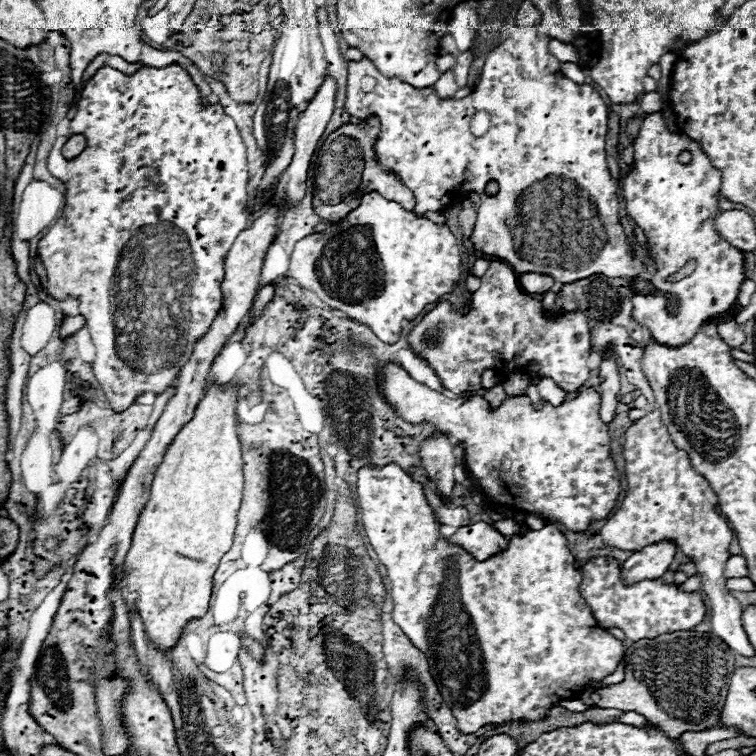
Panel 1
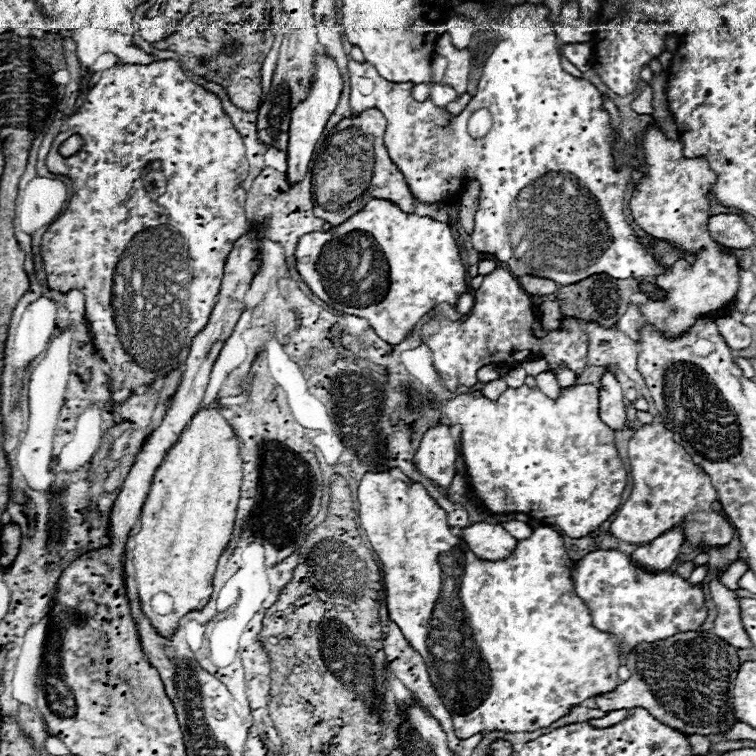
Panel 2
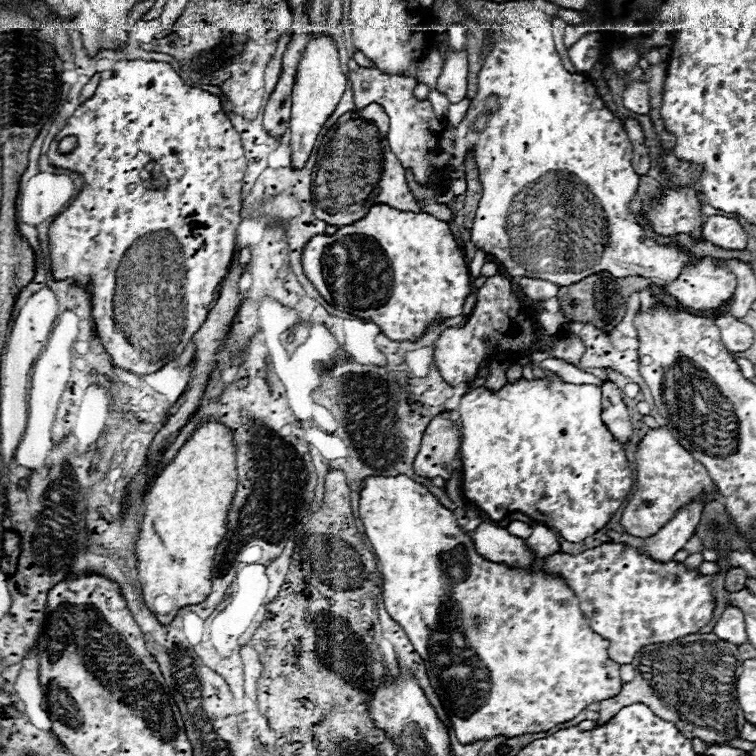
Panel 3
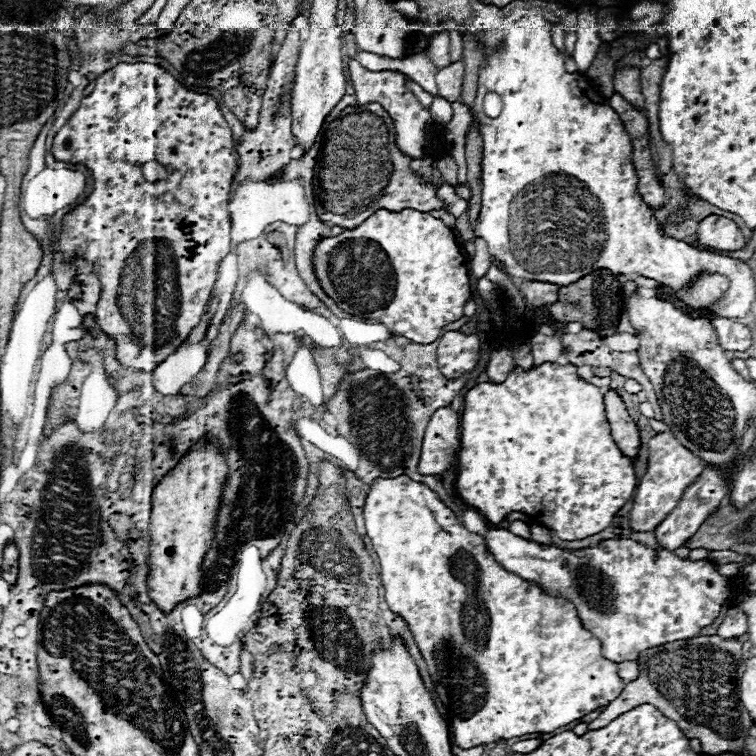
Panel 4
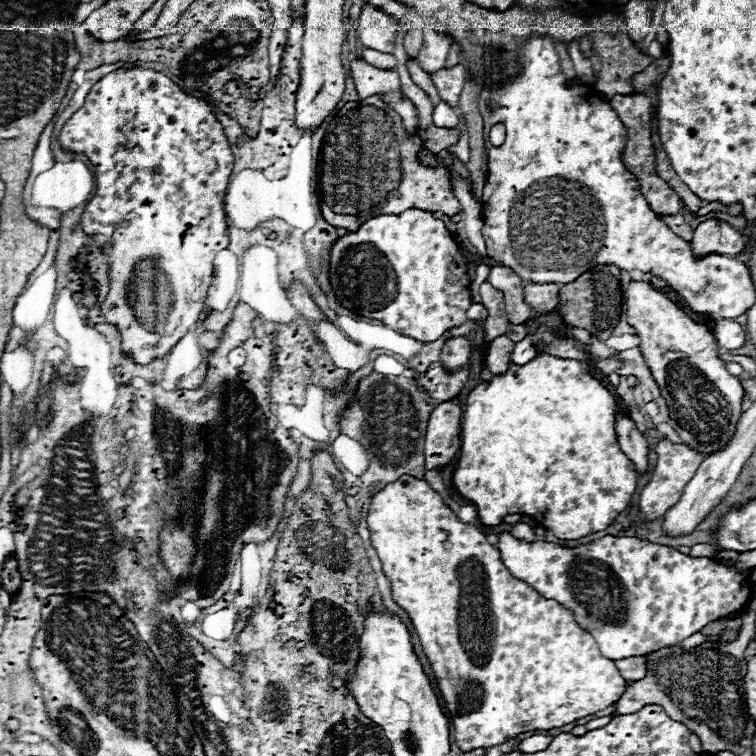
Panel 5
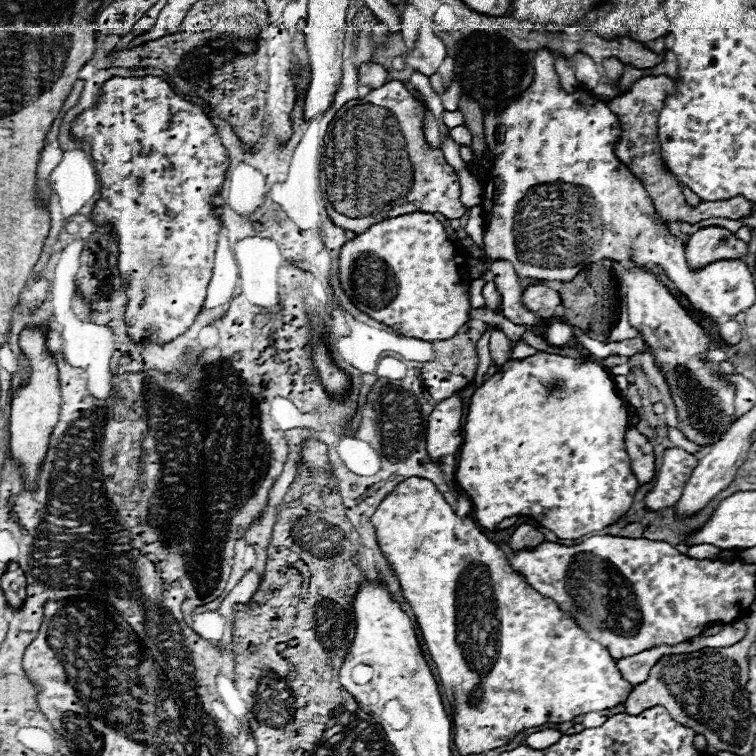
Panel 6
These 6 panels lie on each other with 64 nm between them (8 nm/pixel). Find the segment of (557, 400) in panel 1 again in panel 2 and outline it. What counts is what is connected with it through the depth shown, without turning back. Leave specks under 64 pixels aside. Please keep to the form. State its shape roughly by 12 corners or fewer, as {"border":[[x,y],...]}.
{"border":[[540,373],[536,386],[549,398],[560,395],[560,386],[552,373]]}

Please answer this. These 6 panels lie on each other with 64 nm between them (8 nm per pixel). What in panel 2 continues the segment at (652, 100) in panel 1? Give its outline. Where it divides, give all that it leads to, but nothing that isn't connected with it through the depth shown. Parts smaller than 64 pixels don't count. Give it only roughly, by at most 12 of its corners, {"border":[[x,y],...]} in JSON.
{"border":[[644,86],[632,102],[638,114],[654,112],[651,86]]}

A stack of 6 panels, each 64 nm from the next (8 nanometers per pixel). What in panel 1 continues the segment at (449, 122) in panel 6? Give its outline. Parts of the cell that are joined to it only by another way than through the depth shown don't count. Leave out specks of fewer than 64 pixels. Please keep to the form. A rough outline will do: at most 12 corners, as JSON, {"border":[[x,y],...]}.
{"border":[[446,70],[434,84],[438,96],[454,96],[456,80],[454,72]]}

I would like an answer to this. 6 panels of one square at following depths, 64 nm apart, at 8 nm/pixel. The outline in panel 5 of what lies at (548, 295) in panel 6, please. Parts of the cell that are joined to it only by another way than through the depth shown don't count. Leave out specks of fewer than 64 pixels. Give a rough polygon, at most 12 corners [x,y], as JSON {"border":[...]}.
{"border":[[526,284],[524,302],[536,312],[558,304],[556,284]]}

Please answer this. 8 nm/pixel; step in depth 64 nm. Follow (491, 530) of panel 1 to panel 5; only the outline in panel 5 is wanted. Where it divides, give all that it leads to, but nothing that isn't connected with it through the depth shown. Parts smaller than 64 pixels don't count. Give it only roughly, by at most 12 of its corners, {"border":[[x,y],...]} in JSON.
{"border":[[502,532],[502,564],[610,660],[680,644],[752,594],[640,538]]}

